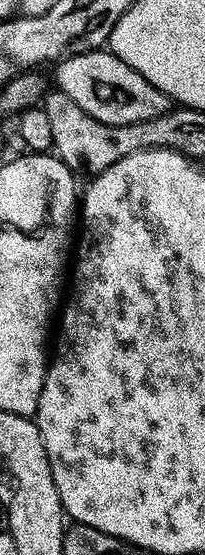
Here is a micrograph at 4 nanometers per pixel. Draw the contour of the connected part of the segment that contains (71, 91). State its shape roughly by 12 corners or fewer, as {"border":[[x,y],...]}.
{"border":[[110,49],[54,63],[58,93],[101,124],[173,108]]}

